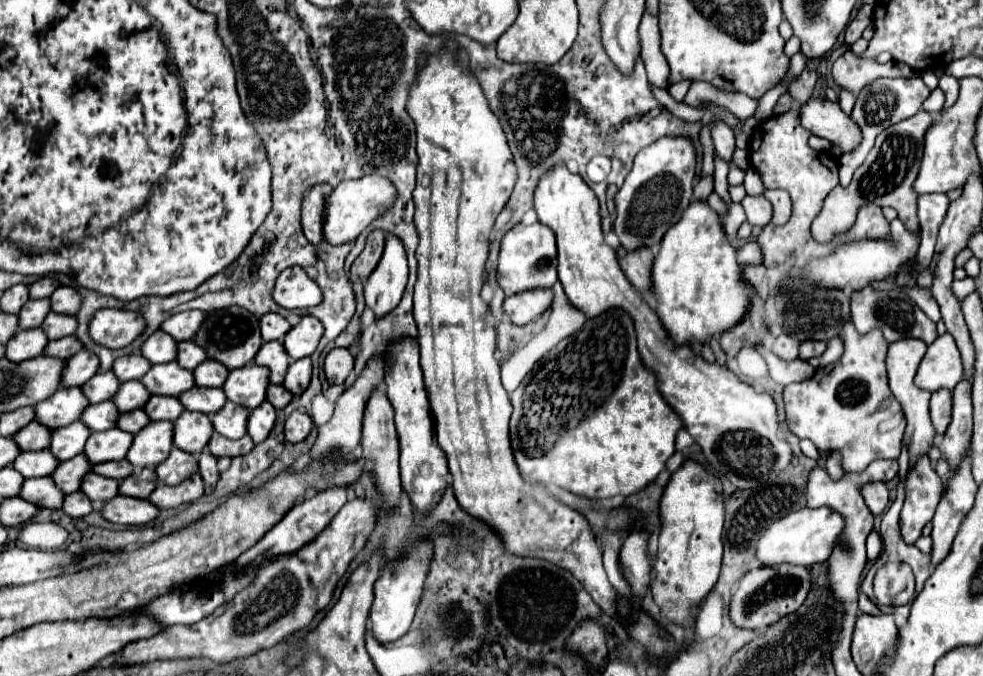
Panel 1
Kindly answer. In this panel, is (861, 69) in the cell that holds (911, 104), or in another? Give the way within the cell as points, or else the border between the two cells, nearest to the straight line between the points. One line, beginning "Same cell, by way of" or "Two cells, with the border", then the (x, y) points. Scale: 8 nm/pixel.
Two cells, with the border (856, 97), (863, 88), (866, 88), (875, 80), (881, 78), (908, 78), (919, 74)

